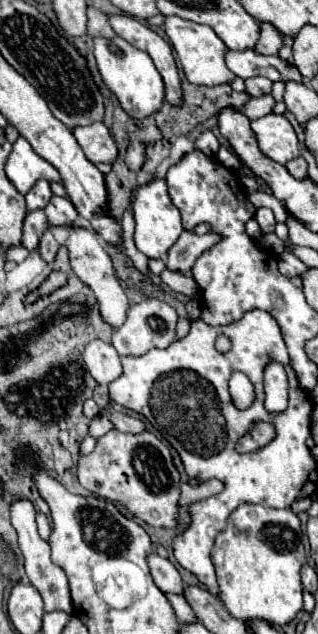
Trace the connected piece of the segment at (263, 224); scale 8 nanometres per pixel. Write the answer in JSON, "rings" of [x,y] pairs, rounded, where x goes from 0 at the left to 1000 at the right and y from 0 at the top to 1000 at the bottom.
{"rings":[[[811,328],[805,347],[811,347],[811,353],[818,353],[818,360],[824,360],[830,366],[862,366],[862,360],[868,360],[868,344],[862,344],[862,334],[855,334],[849,328]]]}

